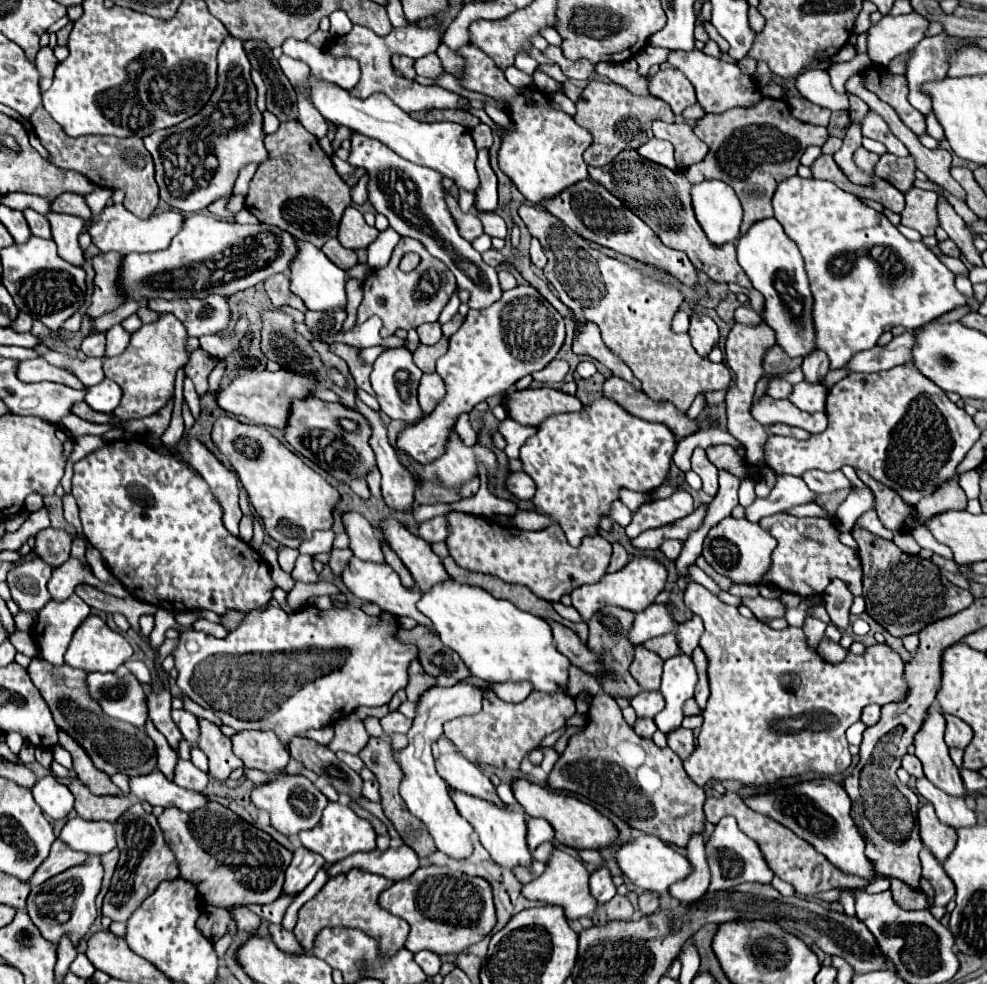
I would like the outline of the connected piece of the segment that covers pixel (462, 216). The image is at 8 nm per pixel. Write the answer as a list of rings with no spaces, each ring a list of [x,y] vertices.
[[[446,195],[446,205],[448,205],[448,209],[452,211],[452,217],[454,217],[456,225],[458,225],[460,235],[462,235],[466,241],[474,241],[476,237],[480,237],[480,235],[484,233],[480,219],[472,212],[462,213],[458,201],[456,201],[452,195]]]

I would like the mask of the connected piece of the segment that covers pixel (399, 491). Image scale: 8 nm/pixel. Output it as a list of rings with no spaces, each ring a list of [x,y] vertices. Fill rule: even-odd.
[[[356,399],[358,411],[370,421],[372,437],[370,447],[376,453],[376,463],[382,473],[382,497],[388,507],[396,511],[410,511],[414,507],[414,489],[416,479],[408,471],[408,467],[398,459],[394,447],[388,443],[386,427],[382,425],[376,411],[366,407],[362,401]]]

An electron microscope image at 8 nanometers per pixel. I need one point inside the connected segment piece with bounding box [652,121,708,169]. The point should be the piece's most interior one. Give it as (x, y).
(688, 149)

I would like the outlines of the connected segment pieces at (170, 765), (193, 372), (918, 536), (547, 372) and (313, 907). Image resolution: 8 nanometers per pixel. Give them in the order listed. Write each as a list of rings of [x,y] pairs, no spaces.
[[[148,719],[146,721],[146,733],[156,741],[154,745],[156,745],[156,749],[158,749],[158,767],[160,767],[160,771],[168,777],[168,779],[172,779],[172,773],[174,773],[174,763],[178,761],[178,755],[176,755],[176,751],[168,745],[168,741],[166,741],[166,737],[152,725],[152,721]]]
[[[198,347],[198,349],[192,351],[190,361],[188,361],[188,365],[184,367],[186,377],[190,377],[190,379],[194,381],[196,393],[198,393],[200,397],[204,397],[204,395],[208,393],[208,377],[210,377],[210,373],[212,373],[212,369],[216,367],[216,363],[218,363],[218,359],[210,357],[202,347]]]
[[[918,525],[918,527],[912,531],[912,537],[916,539],[916,543],[918,543],[922,549],[930,549],[932,553],[942,555],[944,559],[952,559],[952,551],[950,551],[946,545],[940,545],[922,525]]]
[[[554,359],[554,361],[550,361],[550,365],[546,365],[546,369],[534,373],[532,377],[534,377],[534,381],[552,385],[552,383],[564,381],[566,373],[568,373],[568,363],[566,361],[560,361],[560,359]]]
[[[350,869],[350,873],[340,873],[338,877],[332,877],[328,885],[322,887],[322,891],[314,897],[314,901],[308,901],[300,909],[298,917],[298,943],[306,953],[314,949],[314,937],[324,927],[354,927],[362,929],[368,937],[374,937],[378,941],[378,947],[382,949],[382,957],[390,957],[390,953],[398,953],[398,949],[404,949],[404,941],[410,933],[410,927],[400,917],[394,917],[392,913],[386,913],[378,905],[378,897],[382,891],[386,891],[392,885],[390,879],[382,879],[374,873],[366,873],[362,869]]]

